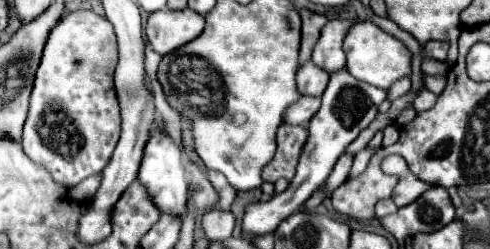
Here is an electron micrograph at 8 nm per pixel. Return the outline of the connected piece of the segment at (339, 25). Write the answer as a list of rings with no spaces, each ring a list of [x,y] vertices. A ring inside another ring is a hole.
[[[343,19],[329,21],[323,27],[321,37],[313,49],[313,63],[319,69],[327,71],[329,75],[333,75],[345,67],[345,55],[341,49],[341,41],[343,41],[343,35],[347,33],[349,25],[351,25],[351,21],[343,21]]]

